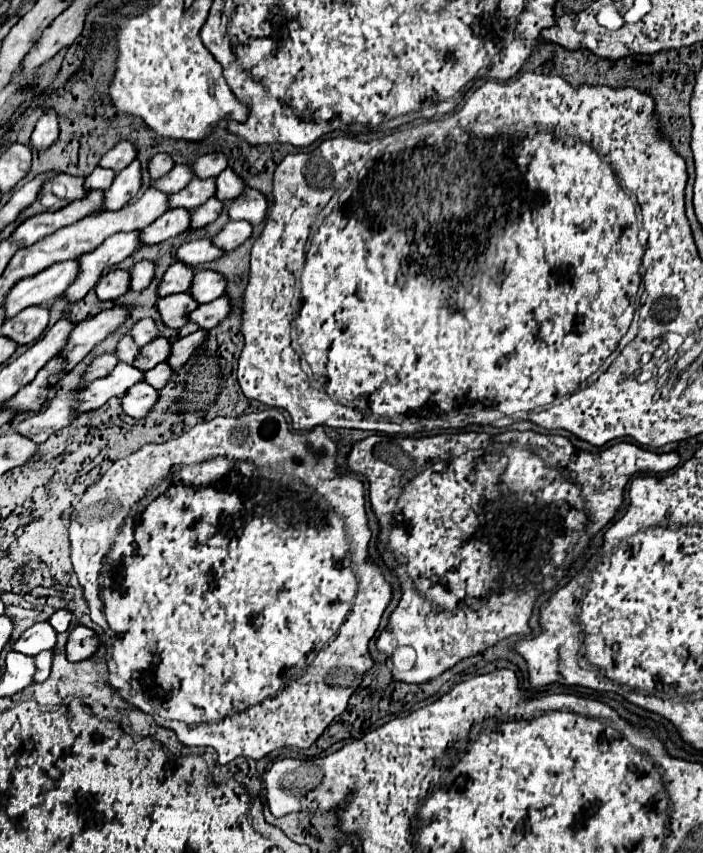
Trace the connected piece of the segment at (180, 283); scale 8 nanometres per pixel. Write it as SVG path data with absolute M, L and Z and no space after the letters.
M175 261L167 269L167 273L165 273L165 277L163 277L161 285L159 285L159 297L189 291L191 289L191 275L195 275L193 267L187 267L187 263Z

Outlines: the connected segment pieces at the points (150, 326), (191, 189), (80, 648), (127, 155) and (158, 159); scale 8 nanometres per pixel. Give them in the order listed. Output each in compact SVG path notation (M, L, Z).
M141 319L131 329L131 337L135 339L135 343L139 347L145 347L147 343L151 343L151 339L159 337L159 327L157 327L157 323L153 319Z
M193 179L183 191L171 195L169 207L195 209L215 195L215 179Z
M75 627L75 631L71 633L69 641L67 641L67 659L69 661L83 661L95 655L95 651L99 649L99 635L89 629L89 627Z
M119 141L111 151L107 151L101 159L101 167L109 167L113 169L115 173L119 173L121 169L125 169L133 159L137 157L137 151L135 151L135 145L129 143L129 141Z
M159 153L159 155L155 155L155 157L151 159L151 163L149 163L149 173L151 173L153 179L159 179L159 177L167 175L167 173L171 171L171 167L175 167L173 159L171 159L167 153Z

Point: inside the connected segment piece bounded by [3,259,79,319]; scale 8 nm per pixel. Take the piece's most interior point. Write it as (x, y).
(41, 289)

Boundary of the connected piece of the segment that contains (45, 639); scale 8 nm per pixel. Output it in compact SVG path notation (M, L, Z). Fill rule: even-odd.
M43 621L27 629L15 643L13 651L21 651L25 655L37 655L39 651L53 649L57 643L57 631L51 627L51 623Z

